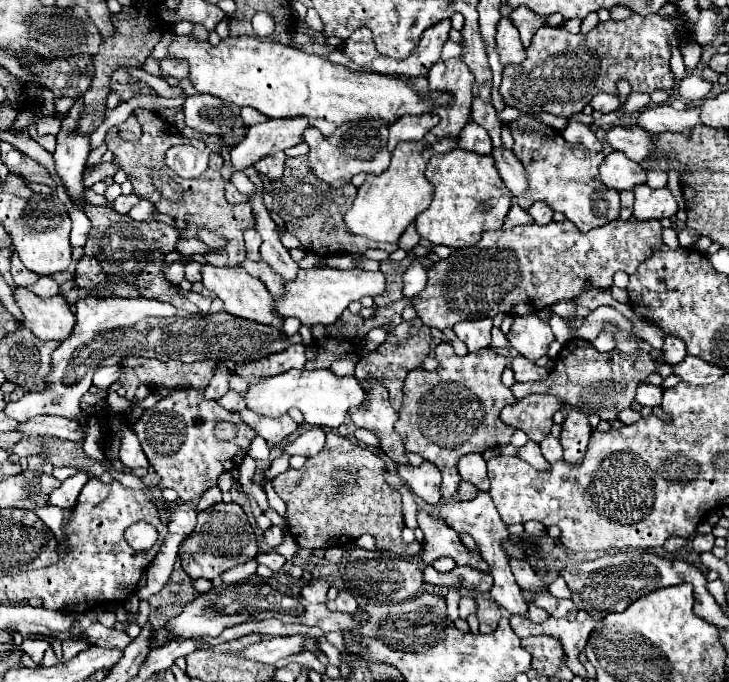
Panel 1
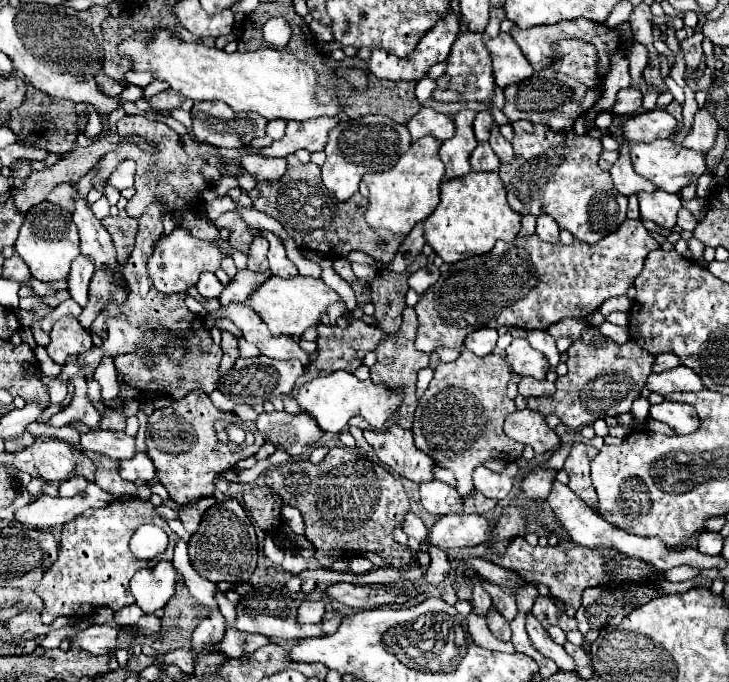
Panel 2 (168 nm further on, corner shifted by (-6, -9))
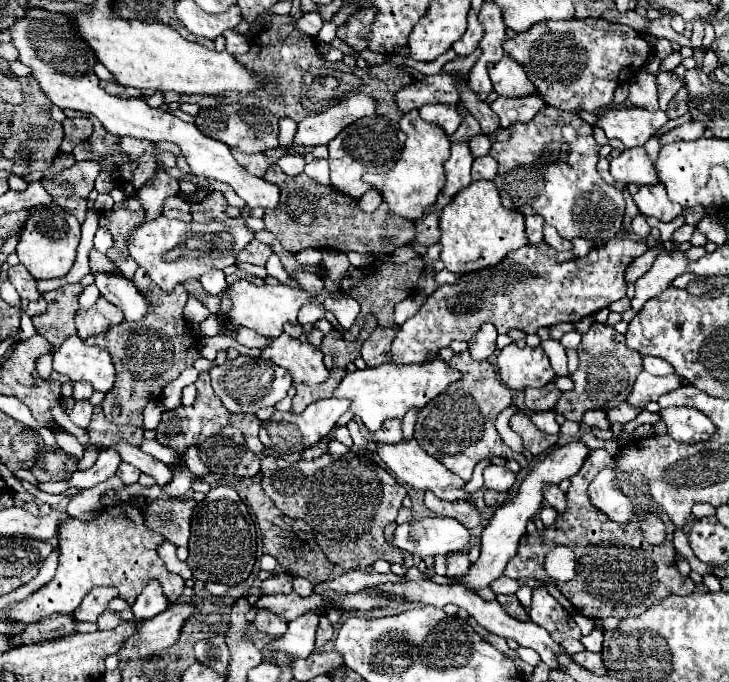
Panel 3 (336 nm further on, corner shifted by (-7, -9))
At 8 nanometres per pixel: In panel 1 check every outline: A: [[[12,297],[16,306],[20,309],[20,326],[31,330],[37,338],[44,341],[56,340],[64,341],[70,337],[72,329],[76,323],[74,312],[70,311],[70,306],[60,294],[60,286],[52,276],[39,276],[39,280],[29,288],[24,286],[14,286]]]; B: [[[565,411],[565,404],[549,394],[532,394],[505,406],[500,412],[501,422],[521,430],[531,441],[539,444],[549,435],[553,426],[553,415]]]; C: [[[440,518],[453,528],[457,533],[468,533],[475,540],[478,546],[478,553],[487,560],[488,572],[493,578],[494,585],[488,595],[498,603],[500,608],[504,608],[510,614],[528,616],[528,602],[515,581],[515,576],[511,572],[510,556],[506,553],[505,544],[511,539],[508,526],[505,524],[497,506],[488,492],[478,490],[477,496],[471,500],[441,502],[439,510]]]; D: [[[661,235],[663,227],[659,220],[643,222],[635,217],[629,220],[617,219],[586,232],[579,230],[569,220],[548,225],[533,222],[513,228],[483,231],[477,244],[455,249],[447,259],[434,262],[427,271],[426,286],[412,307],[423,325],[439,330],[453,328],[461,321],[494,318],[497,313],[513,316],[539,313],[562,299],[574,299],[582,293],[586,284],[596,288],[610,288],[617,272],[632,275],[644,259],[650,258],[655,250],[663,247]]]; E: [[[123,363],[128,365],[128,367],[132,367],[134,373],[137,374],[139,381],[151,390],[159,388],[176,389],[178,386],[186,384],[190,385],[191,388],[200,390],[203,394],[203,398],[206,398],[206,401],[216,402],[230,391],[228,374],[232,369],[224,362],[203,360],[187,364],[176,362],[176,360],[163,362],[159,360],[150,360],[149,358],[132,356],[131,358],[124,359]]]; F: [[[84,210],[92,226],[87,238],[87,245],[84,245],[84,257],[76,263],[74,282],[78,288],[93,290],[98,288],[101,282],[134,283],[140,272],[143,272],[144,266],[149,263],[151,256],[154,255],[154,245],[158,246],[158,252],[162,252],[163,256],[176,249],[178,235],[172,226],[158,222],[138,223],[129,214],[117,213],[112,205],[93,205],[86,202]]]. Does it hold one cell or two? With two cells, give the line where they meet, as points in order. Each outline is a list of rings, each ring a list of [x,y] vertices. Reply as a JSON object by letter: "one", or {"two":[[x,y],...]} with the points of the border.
{"A":{"two":[[27,289],[43,297],[60,294]]},"B":"one","C":"one","D":"one","E":{"two":[[218,362],[217,371],[201,391]]},"F":"one"}

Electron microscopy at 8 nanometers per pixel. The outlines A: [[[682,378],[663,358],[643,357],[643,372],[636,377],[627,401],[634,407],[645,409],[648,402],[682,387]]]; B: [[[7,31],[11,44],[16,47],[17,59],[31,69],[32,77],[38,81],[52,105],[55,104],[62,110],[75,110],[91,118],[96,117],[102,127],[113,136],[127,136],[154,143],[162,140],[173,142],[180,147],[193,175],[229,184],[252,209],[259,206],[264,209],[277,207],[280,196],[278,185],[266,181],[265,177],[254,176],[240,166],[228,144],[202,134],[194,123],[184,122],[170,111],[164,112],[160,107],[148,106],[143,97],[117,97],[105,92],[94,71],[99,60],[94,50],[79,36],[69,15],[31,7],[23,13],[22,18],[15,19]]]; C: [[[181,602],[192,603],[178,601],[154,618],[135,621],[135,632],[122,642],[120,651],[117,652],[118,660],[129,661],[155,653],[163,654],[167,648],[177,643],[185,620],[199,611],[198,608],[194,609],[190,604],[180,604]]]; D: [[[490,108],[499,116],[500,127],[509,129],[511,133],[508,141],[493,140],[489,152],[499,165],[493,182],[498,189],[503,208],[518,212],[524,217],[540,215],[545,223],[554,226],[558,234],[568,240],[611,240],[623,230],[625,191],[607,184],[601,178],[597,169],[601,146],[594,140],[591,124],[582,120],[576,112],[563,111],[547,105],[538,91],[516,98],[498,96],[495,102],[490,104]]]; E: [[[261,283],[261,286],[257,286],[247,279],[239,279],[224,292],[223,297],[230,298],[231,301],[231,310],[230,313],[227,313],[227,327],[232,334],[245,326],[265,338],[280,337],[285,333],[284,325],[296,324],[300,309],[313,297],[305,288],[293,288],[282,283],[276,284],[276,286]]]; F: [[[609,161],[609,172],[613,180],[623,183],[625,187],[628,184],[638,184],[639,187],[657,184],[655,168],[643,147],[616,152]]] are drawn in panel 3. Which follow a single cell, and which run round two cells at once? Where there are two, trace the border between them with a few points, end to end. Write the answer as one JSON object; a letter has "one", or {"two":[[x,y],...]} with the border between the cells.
{"A":{"two":[[643,371],[648,371],[654,375],[674,373]]},"B":"one","C":"one","D":{"two":[[546,104],[526,122],[514,122],[508,128]]},"E":"one","F":"one"}

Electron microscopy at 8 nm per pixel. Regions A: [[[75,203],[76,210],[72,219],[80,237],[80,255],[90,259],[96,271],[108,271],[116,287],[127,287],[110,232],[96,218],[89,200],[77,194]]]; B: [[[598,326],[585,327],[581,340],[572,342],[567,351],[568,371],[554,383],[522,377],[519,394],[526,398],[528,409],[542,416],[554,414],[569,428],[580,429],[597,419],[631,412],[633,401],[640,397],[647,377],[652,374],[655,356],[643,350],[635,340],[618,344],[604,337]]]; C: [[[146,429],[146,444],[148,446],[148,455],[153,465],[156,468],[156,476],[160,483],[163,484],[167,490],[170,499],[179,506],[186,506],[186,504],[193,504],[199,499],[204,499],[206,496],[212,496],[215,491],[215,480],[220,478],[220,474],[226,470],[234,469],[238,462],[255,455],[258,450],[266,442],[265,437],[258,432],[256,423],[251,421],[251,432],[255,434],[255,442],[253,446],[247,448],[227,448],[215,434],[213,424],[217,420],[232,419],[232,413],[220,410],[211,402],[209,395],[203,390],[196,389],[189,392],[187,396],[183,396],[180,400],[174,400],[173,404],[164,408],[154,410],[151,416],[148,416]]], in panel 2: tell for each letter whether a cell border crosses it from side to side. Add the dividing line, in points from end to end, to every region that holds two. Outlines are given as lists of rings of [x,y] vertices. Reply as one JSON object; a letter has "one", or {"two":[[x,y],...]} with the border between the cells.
{"A":"one","B":{"two":[[554,382],[555,390],[550,395],[529,396],[526,398]]},"C":"one"}

